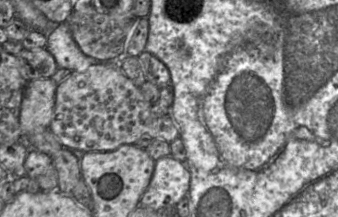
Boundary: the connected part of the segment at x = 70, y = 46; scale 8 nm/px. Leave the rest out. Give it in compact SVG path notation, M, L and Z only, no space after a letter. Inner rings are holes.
M66 22L56 24L47 34L46 49L54 56L58 67L83 71L99 60L86 55L73 39Z

